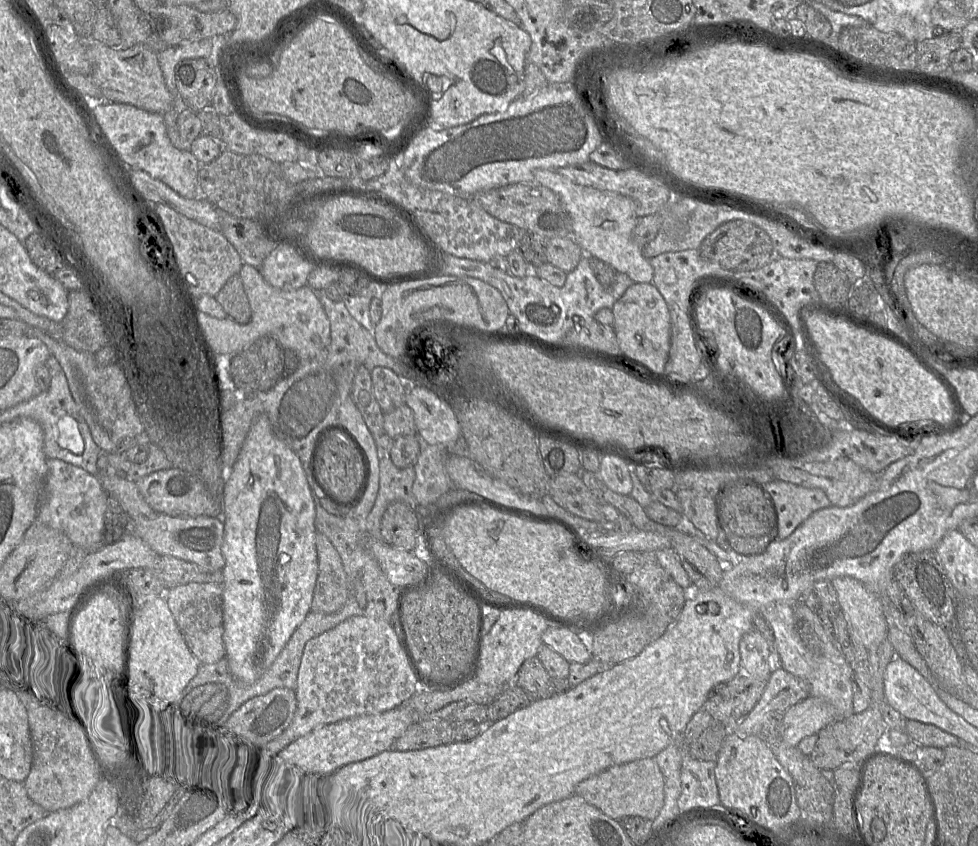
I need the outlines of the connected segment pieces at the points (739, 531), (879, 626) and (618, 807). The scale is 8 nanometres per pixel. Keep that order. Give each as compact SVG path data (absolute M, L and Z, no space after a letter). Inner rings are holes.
M729 482L730 487L725 491L718 517L734 555L757 555L765 551L767 546L776 539L778 525L777 514L773 501L761 484Z
M852 577L831 580L855 638L869 651L887 638L886 616L881 599Z
M644 758L612 766L577 784L573 795L582 797L606 816L619 820L638 816L654 820L664 803L664 780L653 758Z

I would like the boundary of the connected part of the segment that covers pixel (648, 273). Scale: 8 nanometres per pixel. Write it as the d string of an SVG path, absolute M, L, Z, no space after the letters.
M555 170L535 171L535 181L558 195L572 224L572 237L584 253L609 264L616 273L626 274L634 283L652 283L653 268L633 240L638 217L634 202L618 193L572 183Z

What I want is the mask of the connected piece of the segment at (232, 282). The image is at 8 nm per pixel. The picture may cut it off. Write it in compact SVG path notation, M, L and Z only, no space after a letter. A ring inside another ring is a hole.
M239 273L227 280L215 296L229 317L240 324L251 318L251 307Z

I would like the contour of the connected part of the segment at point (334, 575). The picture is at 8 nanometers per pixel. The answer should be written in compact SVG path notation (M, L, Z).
M316 532L315 545L318 575L310 611L333 613L342 608L349 597L349 580L341 557L330 540Z

